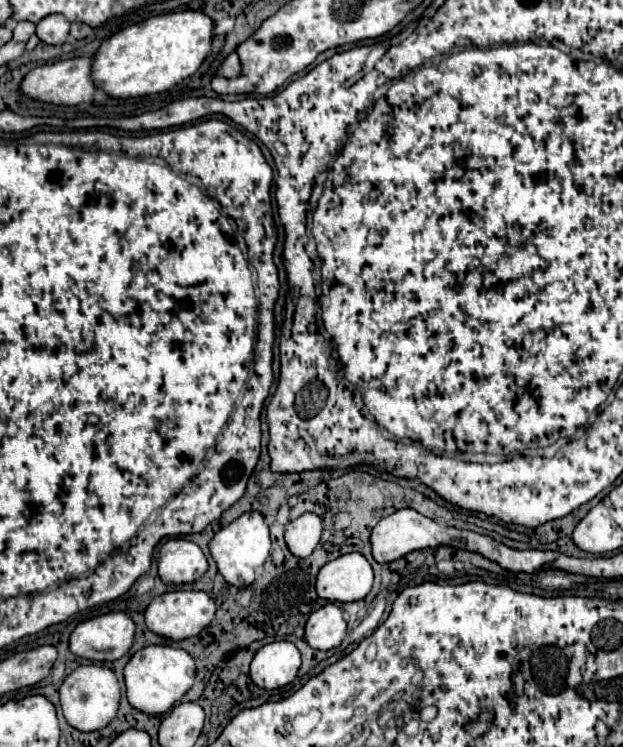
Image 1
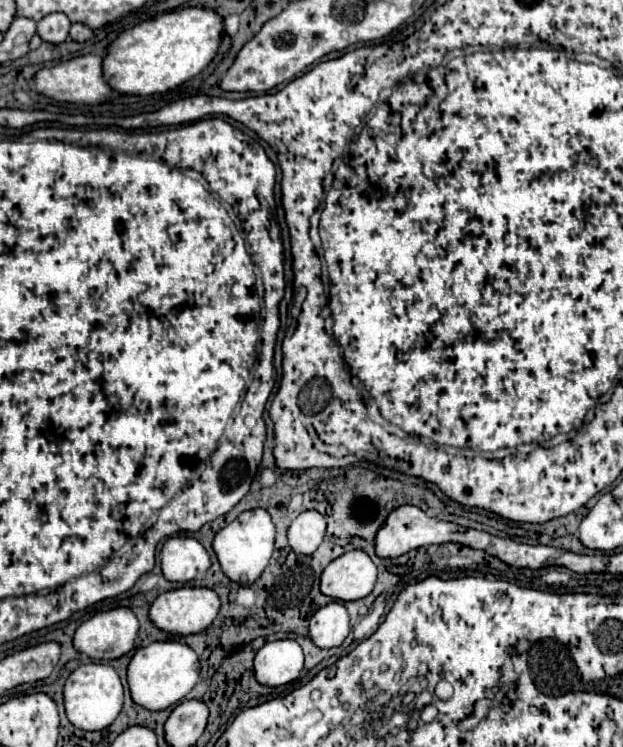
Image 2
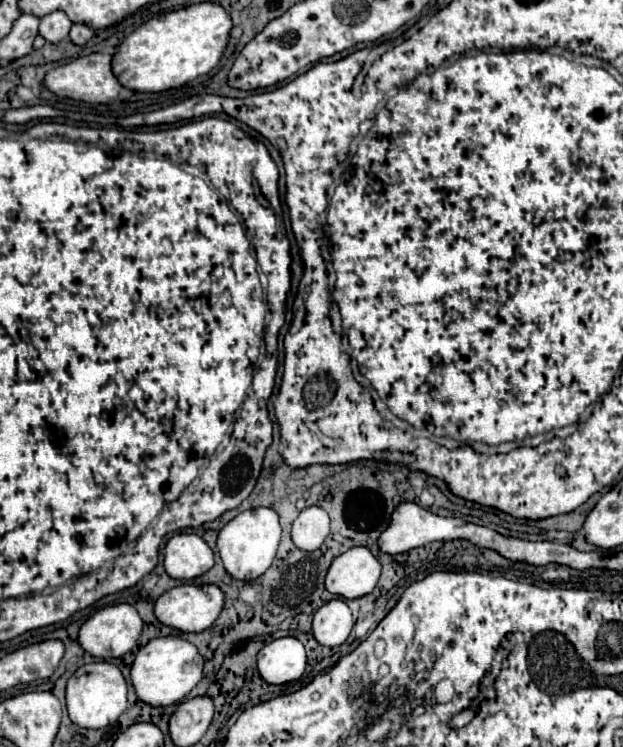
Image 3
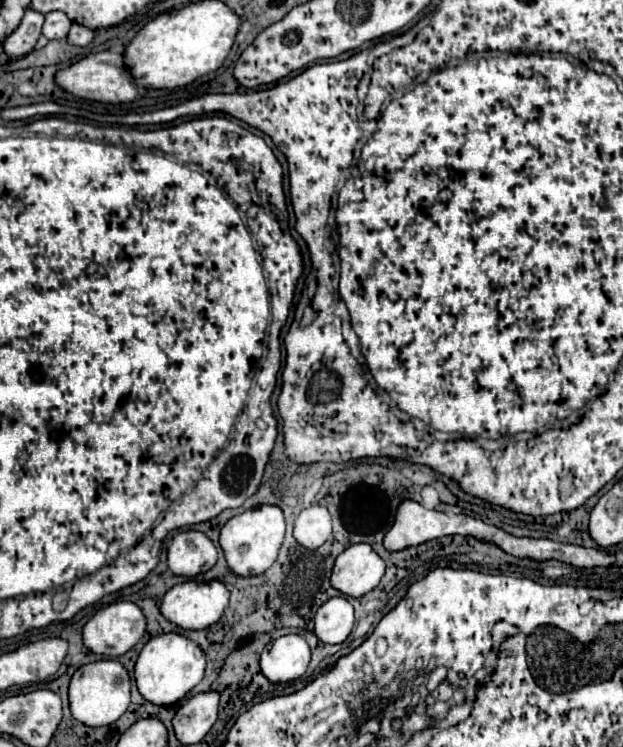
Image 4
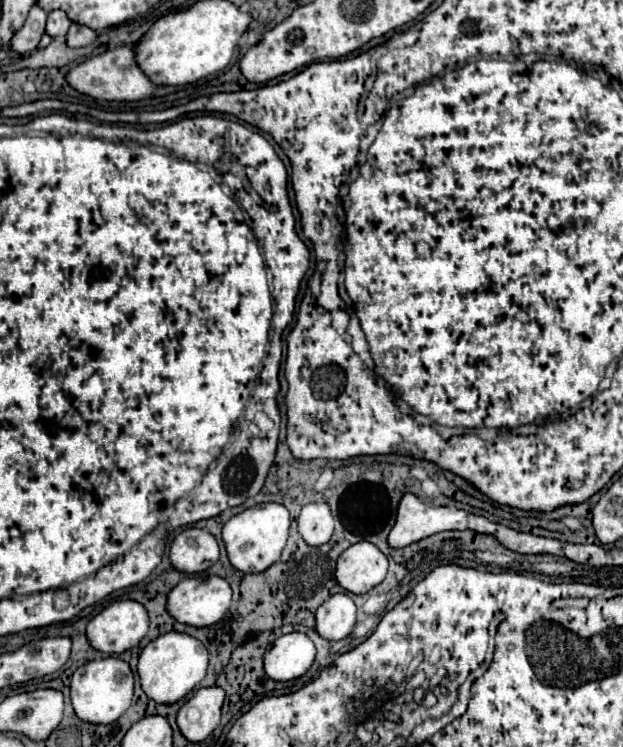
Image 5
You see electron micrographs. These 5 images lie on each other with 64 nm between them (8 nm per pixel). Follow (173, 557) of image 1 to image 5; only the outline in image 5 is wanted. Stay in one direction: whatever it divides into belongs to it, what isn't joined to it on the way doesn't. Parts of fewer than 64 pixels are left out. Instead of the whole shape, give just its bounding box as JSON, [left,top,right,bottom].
[170,528,220,574]

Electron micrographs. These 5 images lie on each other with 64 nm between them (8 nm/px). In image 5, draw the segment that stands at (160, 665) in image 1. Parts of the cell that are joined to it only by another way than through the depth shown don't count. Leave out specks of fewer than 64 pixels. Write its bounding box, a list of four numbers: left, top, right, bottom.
[138,632,208,704]

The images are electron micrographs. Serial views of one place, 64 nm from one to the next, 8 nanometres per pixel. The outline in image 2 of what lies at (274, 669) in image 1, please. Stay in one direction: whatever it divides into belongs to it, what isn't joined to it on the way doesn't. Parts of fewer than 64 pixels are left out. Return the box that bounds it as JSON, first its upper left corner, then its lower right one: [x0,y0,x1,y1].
[254,640,304,686]

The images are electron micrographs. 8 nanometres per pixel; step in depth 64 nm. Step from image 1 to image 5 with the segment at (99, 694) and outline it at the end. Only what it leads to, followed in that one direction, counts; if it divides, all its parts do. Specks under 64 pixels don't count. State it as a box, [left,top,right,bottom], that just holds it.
[72,658,134,724]

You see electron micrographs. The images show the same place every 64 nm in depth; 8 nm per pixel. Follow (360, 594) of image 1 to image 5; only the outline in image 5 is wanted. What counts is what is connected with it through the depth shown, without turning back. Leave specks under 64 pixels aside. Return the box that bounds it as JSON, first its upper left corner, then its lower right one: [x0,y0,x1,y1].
[336,542,388,594]

